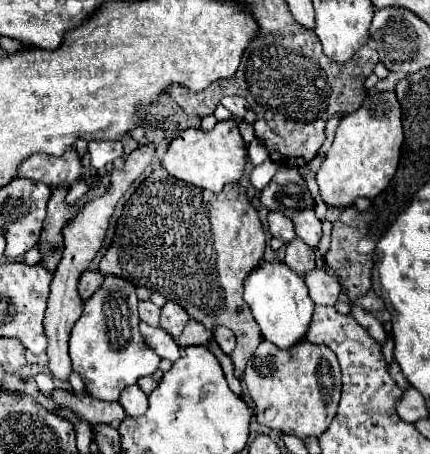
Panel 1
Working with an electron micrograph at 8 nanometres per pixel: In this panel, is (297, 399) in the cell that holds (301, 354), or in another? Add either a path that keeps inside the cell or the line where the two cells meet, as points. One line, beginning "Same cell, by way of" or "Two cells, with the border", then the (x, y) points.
Same cell, by way of (292, 383)

